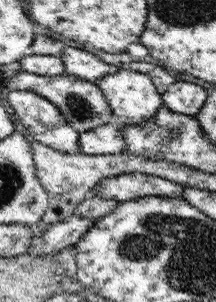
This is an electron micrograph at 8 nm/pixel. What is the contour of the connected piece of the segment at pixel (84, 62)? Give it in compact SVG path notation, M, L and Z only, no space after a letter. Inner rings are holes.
M64 46L60 55L65 72L74 77L96 83L110 72L109 64L86 50Z

